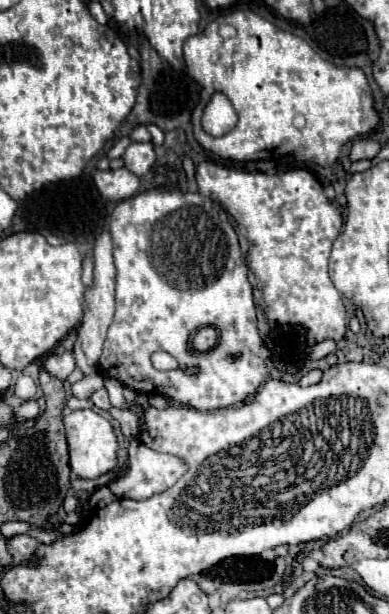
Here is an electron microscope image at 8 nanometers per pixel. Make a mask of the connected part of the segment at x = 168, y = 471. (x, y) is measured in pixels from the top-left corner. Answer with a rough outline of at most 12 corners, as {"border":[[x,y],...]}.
{"border":[[129,445],[129,471],[109,485],[143,501],[173,487],[185,461]]}

